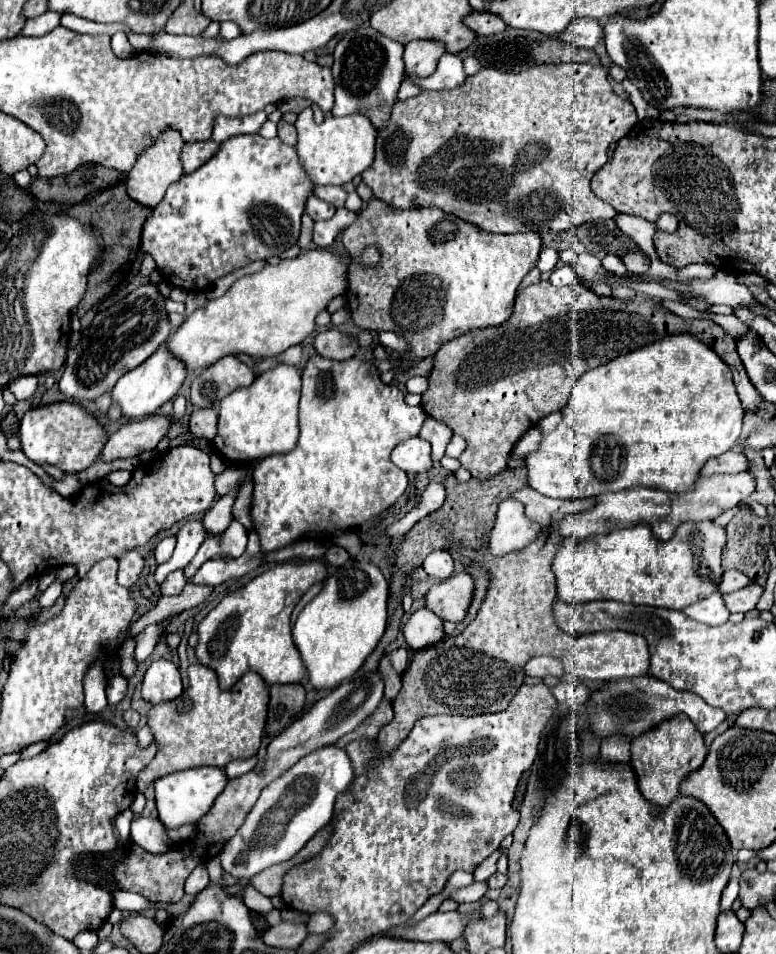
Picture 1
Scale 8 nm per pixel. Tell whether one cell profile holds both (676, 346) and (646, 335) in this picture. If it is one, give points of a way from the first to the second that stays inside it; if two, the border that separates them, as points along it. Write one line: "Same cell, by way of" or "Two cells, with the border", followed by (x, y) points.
Two cells, with the border (626, 354), (648, 347), (650, 344), (654, 345), (657, 341), (662, 341), (673, 335), (692, 335), (704, 344)

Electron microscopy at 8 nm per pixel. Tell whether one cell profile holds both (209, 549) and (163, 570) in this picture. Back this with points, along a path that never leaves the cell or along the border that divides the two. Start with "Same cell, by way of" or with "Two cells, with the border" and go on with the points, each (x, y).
Two cells, with the border (183, 570), (192, 562), (206, 538)

